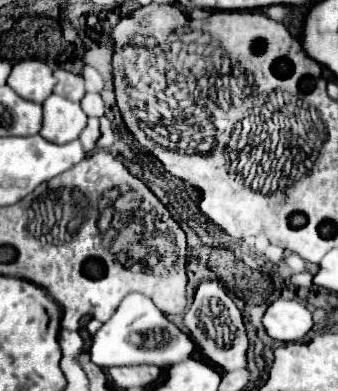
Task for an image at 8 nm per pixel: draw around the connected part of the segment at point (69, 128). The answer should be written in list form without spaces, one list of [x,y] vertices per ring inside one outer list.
[[[52,94],[44,102],[44,126],[40,136],[54,144],[68,144],[80,138],[80,132],[86,128],[86,120],[88,118],[80,104]]]

